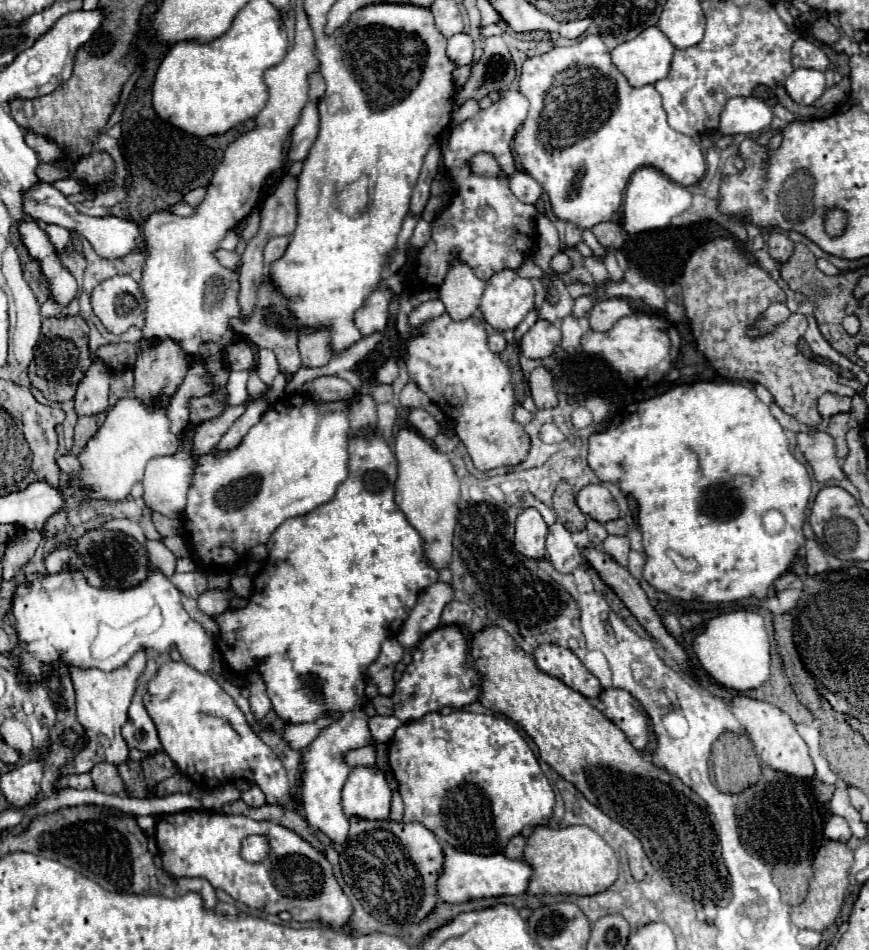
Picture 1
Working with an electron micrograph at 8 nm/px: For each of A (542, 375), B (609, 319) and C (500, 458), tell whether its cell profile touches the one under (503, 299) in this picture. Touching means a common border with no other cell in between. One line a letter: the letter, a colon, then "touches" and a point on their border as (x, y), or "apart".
A: apart
B: apart
C: touches (483, 321)

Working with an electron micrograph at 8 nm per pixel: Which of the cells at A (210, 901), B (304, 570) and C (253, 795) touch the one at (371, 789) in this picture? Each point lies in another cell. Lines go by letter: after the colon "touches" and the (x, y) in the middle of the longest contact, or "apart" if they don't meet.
A: apart
B: touches (340, 794)
C: apart

